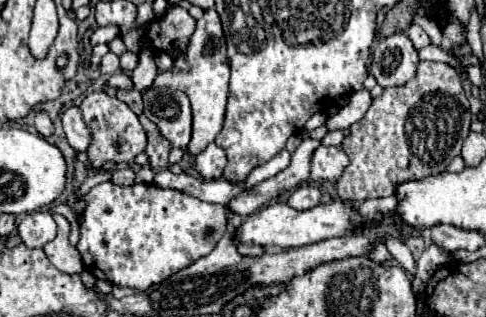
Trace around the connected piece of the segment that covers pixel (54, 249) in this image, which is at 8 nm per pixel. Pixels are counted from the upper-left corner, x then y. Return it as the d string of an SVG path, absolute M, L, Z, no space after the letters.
M53 214L53 218L59 226L59 234L53 242L45 244L43 250L57 270L61 270L65 274L79 274L83 270L83 262L81 262L77 248L73 244L69 244L69 222L61 214Z

